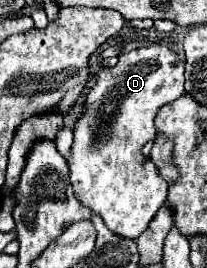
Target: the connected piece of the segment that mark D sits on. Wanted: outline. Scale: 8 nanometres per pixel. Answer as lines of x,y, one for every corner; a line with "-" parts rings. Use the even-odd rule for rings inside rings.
162,44
150,48
138,48
128,54
122,54
114,68
102,66
96,74
96,84
90,88
84,100
84,112
74,124
74,142
70,146
70,182
78,202
92,212
100,214
104,224
118,236
138,238
148,222
158,212
160,204
166,200
168,184
158,176
158,168
150,164
150,158
142,156
142,148
148,140
154,140
154,116
160,106
176,100
184,94
184,64
178,56

